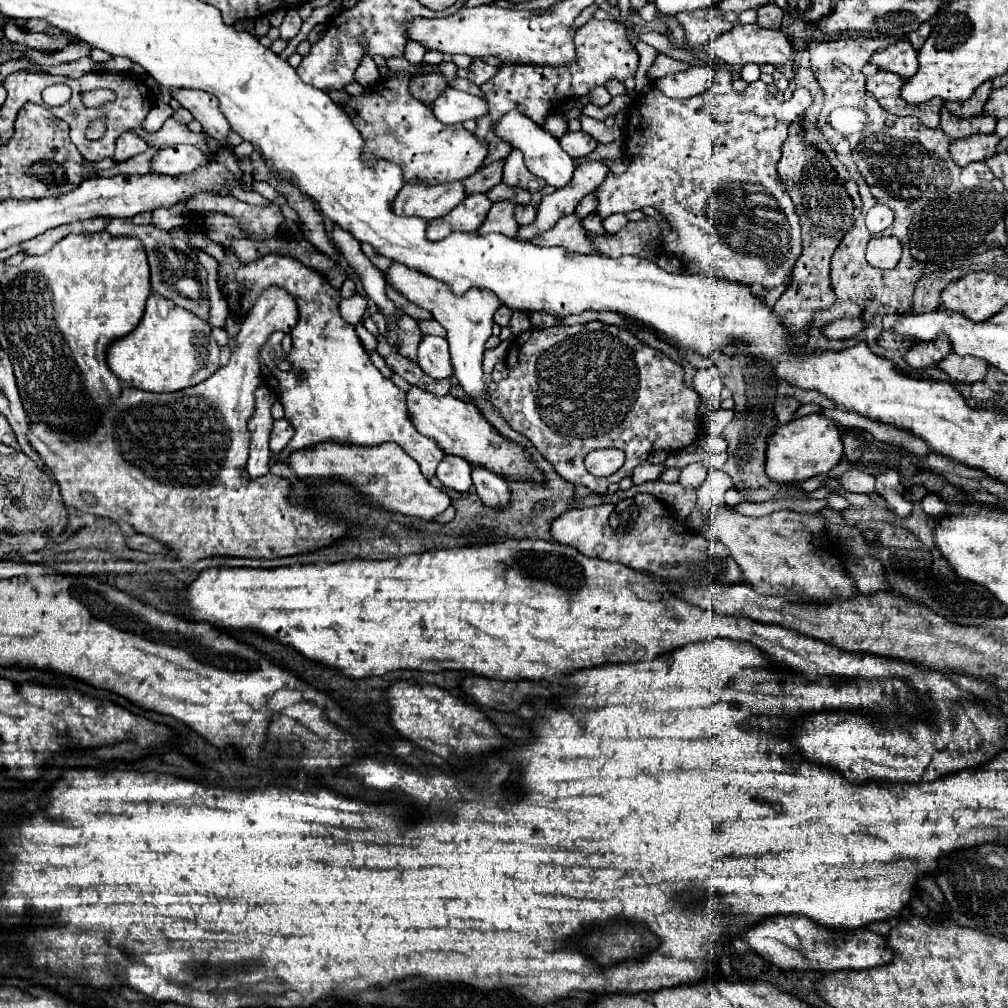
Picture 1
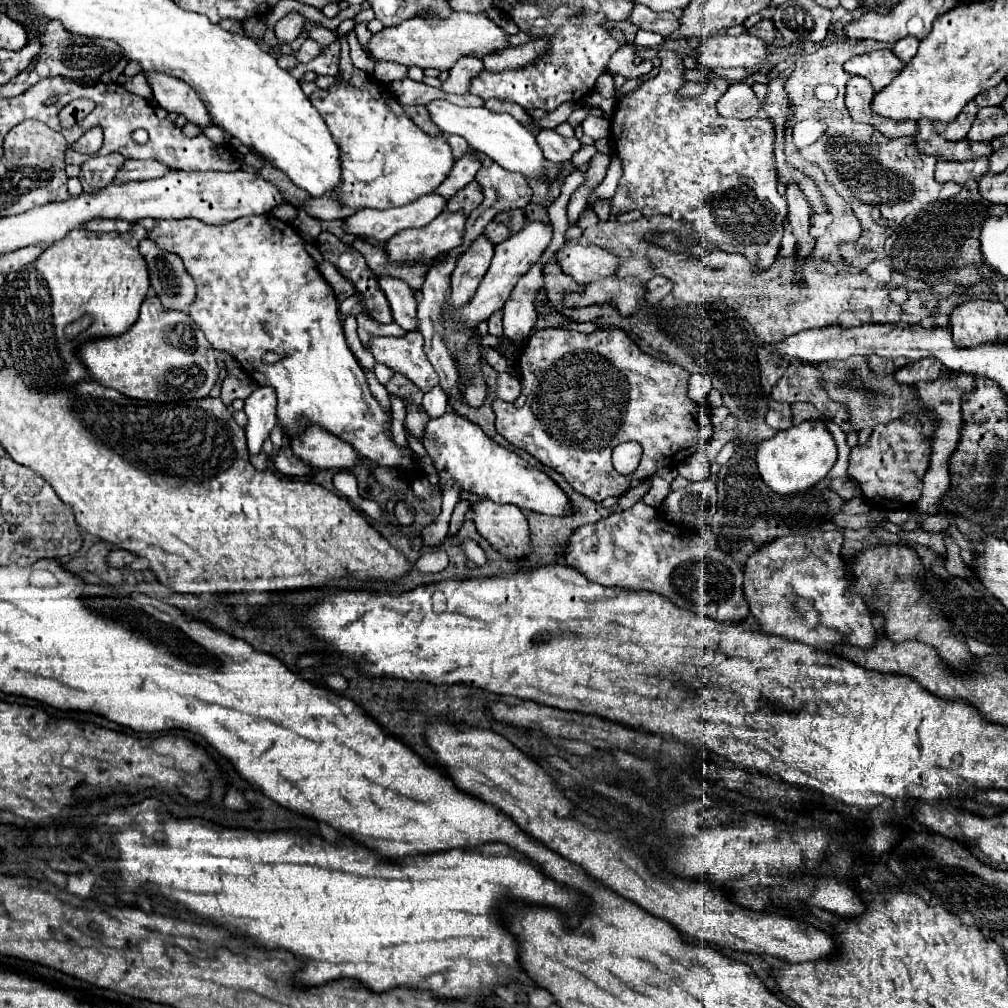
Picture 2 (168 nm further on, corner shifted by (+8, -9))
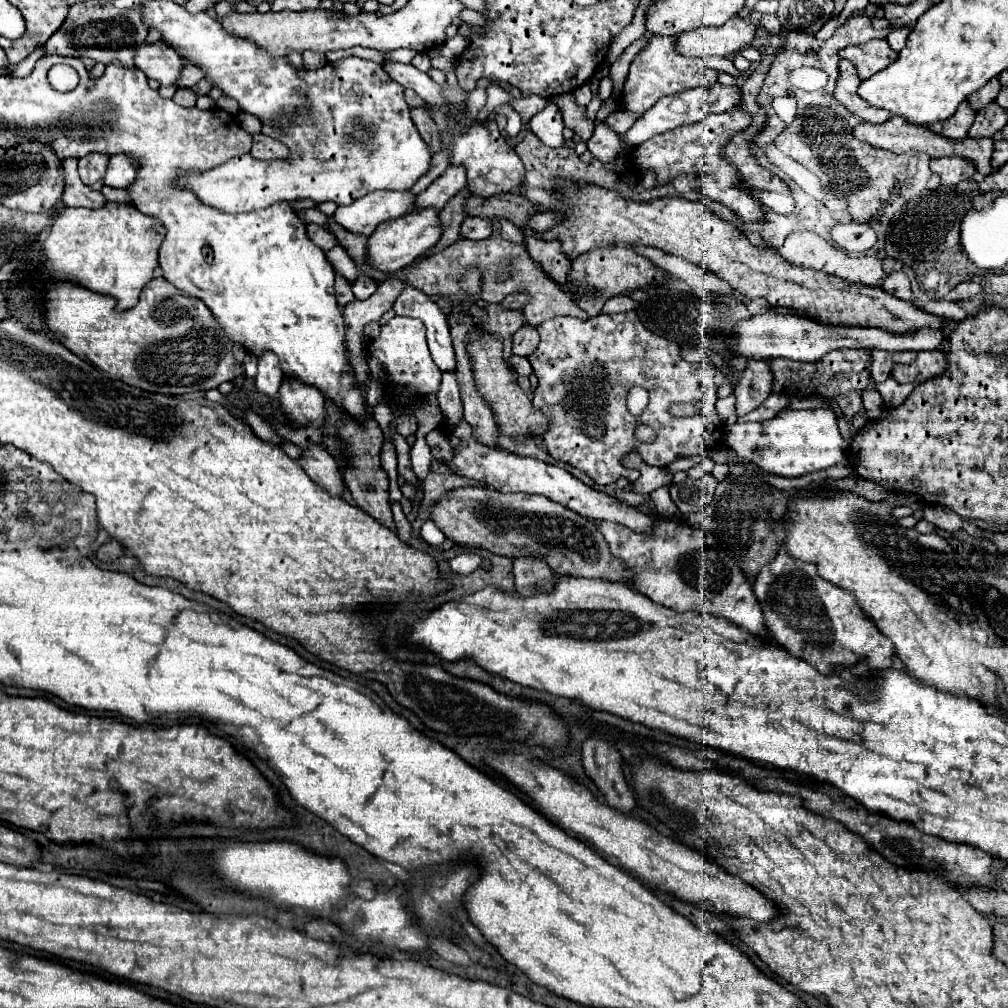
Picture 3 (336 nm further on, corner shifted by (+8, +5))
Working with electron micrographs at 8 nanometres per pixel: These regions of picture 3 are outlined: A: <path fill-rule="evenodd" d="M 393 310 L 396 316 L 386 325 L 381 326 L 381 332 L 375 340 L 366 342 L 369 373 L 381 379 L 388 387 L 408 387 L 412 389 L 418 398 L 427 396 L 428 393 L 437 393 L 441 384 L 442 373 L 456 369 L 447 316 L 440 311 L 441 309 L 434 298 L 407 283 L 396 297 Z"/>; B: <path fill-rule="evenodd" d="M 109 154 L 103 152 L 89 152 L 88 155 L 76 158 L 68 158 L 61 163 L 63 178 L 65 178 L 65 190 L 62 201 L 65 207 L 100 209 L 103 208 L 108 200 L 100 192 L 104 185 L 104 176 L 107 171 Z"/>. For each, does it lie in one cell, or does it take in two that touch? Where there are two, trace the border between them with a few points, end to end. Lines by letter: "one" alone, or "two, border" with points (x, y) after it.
A: two, border (396, 315), (417, 318), (423, 323), (426, 331), (426, 345), (431, 359), (443, 371)
B: two, border (78, 159), (77, 171), (79, 177), (90, 188), (99, 191)

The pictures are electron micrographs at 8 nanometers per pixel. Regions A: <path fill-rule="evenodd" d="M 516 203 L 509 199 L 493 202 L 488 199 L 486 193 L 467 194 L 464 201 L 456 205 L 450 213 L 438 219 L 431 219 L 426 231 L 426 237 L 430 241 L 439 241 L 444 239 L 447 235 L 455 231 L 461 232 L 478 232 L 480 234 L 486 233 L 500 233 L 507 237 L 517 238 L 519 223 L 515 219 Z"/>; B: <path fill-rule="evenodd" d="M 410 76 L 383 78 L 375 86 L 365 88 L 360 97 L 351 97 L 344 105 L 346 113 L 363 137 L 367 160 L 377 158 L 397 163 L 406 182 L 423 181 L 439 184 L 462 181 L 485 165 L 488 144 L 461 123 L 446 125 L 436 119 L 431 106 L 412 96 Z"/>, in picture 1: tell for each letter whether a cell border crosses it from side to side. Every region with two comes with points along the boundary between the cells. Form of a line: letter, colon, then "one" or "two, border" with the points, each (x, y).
A: two, border (493, 202), (485, 217), (478, 231)
B: one

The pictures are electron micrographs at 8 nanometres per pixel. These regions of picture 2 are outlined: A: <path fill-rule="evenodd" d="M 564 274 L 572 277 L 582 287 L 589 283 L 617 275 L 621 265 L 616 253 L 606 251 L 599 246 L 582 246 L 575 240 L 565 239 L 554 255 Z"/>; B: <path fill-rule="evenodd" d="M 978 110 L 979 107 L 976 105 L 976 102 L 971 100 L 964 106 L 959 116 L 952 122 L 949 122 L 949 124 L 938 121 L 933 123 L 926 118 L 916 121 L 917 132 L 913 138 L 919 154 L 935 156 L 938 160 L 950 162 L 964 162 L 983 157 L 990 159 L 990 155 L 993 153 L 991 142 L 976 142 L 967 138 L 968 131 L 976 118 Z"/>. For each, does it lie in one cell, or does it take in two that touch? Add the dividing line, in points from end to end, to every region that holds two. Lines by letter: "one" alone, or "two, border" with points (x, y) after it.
A: one
B: two, border (933, 123), (934, 129), (948, 140), (957, 141), (966, 138)

